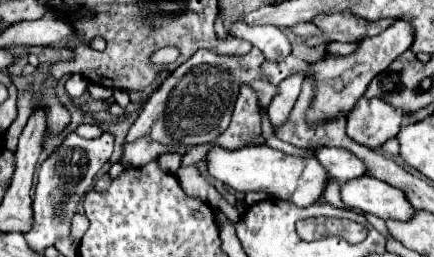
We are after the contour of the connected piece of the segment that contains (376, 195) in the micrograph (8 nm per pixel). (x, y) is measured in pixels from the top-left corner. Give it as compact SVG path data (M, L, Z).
M365 176L365 178L355 178L355 180L349 180L341 186L341 198L347 206L351 208L359 208L363 212L371 212L383 220L401 220L401 222L407 222L415 216L415 208L411 206L411 202L407 200L407 196L403 194L403 190L399 188L393 188L389 186L387 182L383 180L377 180L377 178L371 178L371 176Z

